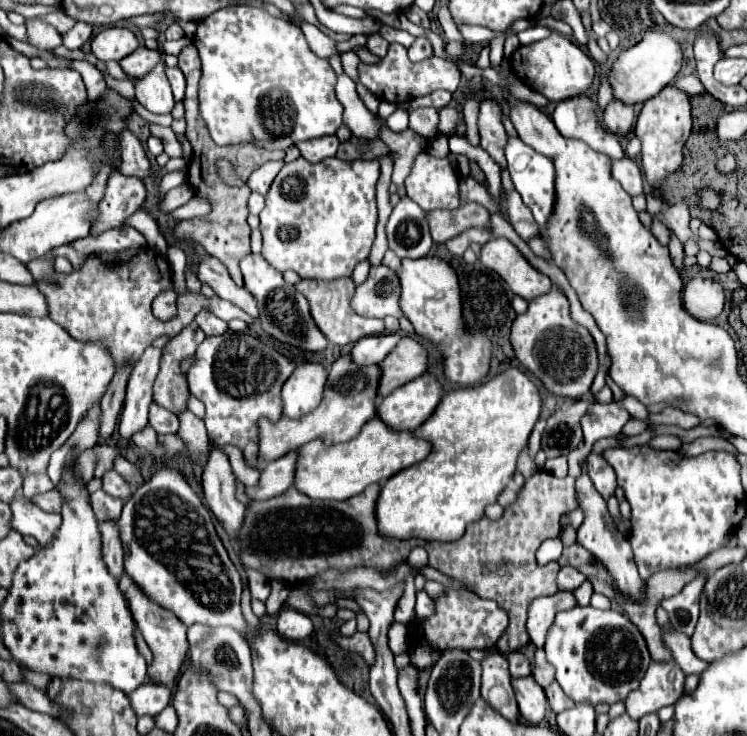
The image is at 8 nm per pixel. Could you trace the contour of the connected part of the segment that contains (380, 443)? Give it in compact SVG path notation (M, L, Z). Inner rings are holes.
M378 417L370 419L362 431L346 443L336 443L332 447L324 447L324 443L314 441L306 443L298 449L296 461L296 479L294 487L300 493L312 499L332 499L346 501L352 495L358 495L372 483L384 483L398 471L422 461L430 453L430 443L424 439L416 439L408 431L392 431Z

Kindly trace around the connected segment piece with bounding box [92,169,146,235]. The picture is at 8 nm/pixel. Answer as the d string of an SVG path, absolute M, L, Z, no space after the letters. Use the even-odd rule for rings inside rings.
M118 169L112 171L106 187L106 195L100 201L100 219L94 227L94 235L100 235L106 229L122 227L122 221L142 207L146 199L146 185L138 177L122 175Z

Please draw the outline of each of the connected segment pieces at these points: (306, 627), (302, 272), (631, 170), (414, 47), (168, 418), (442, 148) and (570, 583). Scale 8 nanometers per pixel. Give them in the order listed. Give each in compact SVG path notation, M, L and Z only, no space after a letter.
M282 609L276 619L276 631L280 637L290 641L306 639L312 633L312 621L306 613L300 613L296 609Z
M298 157L286 163L266 193L266 205L260 211L262 255L278 271L296 271L304 279L338 279L352 275L358 261L370 255L374 231L378 223L376 211L376 183L380 177L378 159L372 161L340 161L328 157L316 165Z
M624 157L620 161L614 161L612 163L612 175L614 175L614 179L620 181L620 185L624 187L624 191L630 197L636 197L636 195L642 195L644 193L640 169L638 169L638 165L632 159Z
M416 37L416 41L408 47L410 61L424 61L432 57L432 43L426 37Z
M156 403L150 405L150 425L156 429L156 433L176 433L176 415L170 411L156 407Z
M440 133L440 139L436 139L434 143L430 143L426 151L430 155L434 155L434 157L444 157L448 153L448 135L442 135Z
M562 567L562 569L558 571L558 575L556 575L556 583L558 583L558 587L564 589L564 591L574 591L574 589L580 587L584 581L586 581L586 577L580 575L580 571L570 569L570 567Z

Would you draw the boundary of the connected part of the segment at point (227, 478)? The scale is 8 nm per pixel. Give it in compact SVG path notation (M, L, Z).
M210 449L202 473L202 489L204 499L216 519L226 527L230 535L234 535L240 529L246 507L236 499L236 475L232 473L226 453Z

